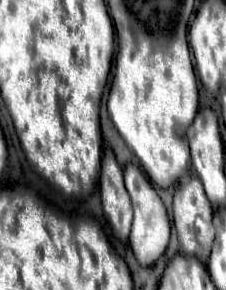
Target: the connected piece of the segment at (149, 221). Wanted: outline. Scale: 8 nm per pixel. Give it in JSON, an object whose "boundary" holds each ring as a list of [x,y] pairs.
{"boundary":[[[127,164],[123,168],[123,174],[125,174],[127,192],[129,192],[131,204],[133,204],[133,226],[131,226],[131,234],[129,234],[129,246],[131,246],[135,258],[139,260],[141,266],[151,266],[151,264],[155,264],[163,256],[163,252],[169,246],[171,222],[169,222],[167,210],[165,210],[159,194],[149,184],[145,174],[135,164]]]}

